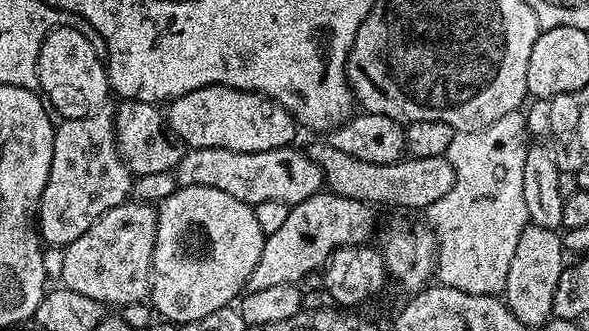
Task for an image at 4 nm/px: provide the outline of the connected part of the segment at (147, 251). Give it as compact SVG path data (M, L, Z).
M126 203L107 211L98 221L91 223L91 227L87 227L87 231L79 235L79 239L64 246L60 284L71 291L79 291L79 295L87 295L87 299L95 299L106 307L142 304L148 298L149 280L153 274L151 259L155 247L156 226L157 210L149 203Z

